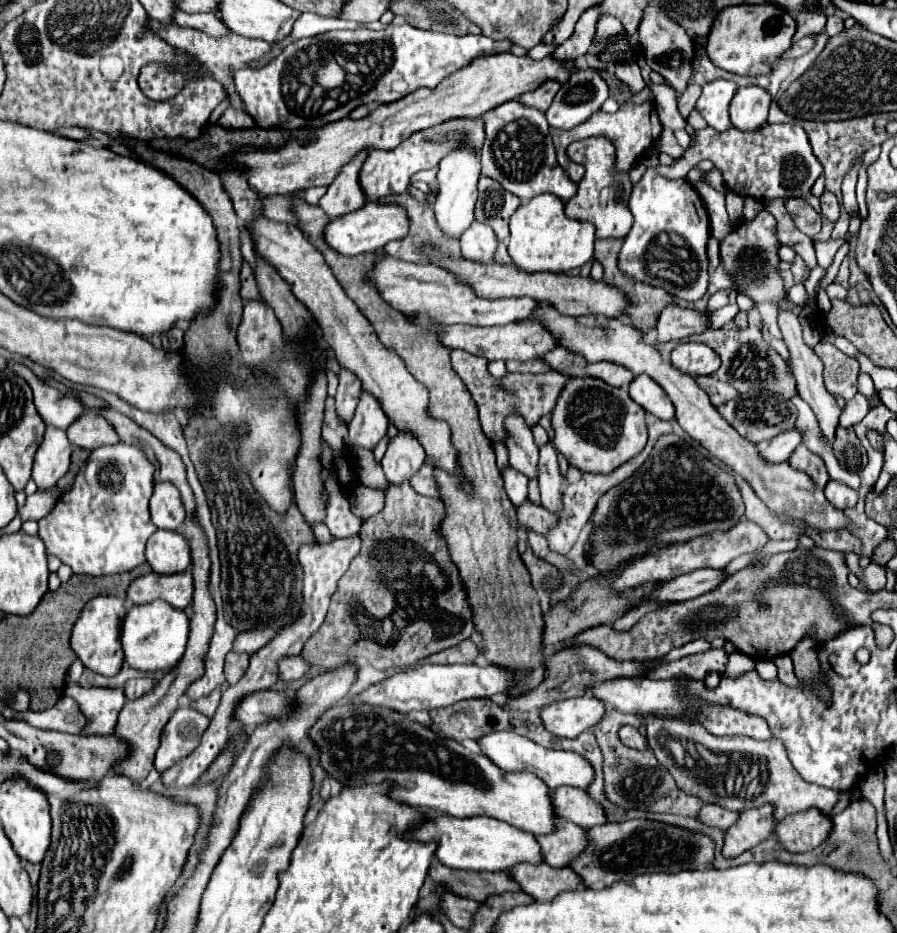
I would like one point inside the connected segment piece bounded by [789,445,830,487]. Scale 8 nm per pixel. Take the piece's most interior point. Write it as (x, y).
(803, 460)

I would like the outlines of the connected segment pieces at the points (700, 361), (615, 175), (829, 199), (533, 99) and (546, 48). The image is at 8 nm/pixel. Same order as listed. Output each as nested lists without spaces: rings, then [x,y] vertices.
[[[678,343],[678,347],[670,353],[670,363],[690,377],[712,375],[718,371],[718,357],[710,351],[710,347],[700,343]]]
[[[588,137],[574,141],[566,149],[568,159],[576,159],[584,165],[586,173],[578,183],[578,193],[566,203],[566,215],[570,219],[588,221],[596,227],[596,239],[622,239],[628,235],[634,219],[628,209],[632,183],[628,173],[616,169],[616,149],[606,137]]]
[[[824,191],[822,197],[820,197],[820,203],[822,203],[822,213],[826,215],[826,219],[830,221],[838,221],[840,217],[840,205],[838,205],[838,199],[832,191]]]
[[[546,79],[538,89],[524,93],[518,101],[520,101],[520,103],[526,103],[528,107],[534,107],[534,109],[538,109],[538,111],[544,113],[544,111],[548,111],[548,107],[550,107],[552,99],[556,97],[558,89],[560,89],[560,83],[558,83],[558,81]]]
[[[540,43],[528,51],[528,57],[532,59],[543,59],[546,55],[551,54],[558,45],[546,45]]]

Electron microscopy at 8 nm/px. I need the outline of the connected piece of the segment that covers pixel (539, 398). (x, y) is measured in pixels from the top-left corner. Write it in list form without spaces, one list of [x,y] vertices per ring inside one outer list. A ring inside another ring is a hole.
[[[452,351],[450,353],[452,359],[452,367],[454,371],[460,375],[460,379],[466,383],[472,399],[478,405],[478,413],[480,413],[480,425],[484,435],[496,443],[506,443],[506,427],[504,427],[504,419],[516,409],[528,427],[538,425],[538,421],[552,413],[558,395],[562,393],[564,385],[568,383],[568,379],[564,375],[558,375],[556,371],[548,371],[544,375],[524,375],[524,373],[506,373],[504,377],[496,379],[490,375],[488,371],[488,361],[486,359],[478,359],[474,355],[466,355],[466,351]]]

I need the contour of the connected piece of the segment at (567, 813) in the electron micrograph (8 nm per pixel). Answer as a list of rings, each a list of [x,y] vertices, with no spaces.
[[[558,787],[558,789],[550,791],[550,799],[552,799],[554,815],[568,819],[582,829],[606,823],[602,807],[598,807],[598,803],[594,803],[590,797],[586,797],[584,789]]]

